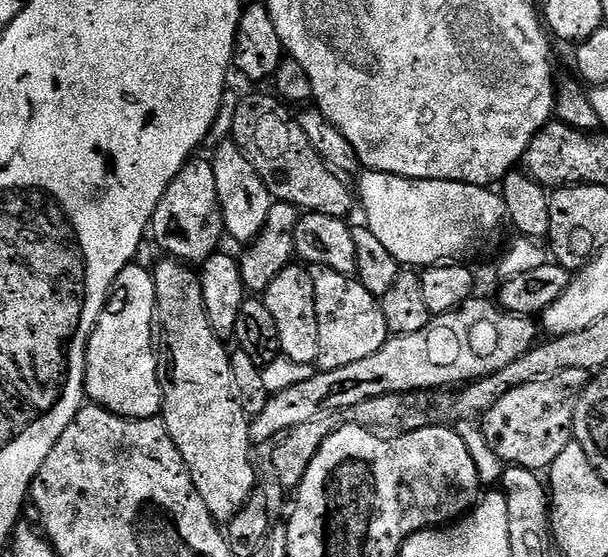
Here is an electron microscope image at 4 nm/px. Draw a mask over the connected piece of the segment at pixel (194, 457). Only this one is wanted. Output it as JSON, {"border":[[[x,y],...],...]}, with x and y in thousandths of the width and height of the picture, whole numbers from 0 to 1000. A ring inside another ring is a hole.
{"border":[[[265,467],[250,485],[253,524],[257,526],[257,575],[260,587],[260,675],[270,706],[266,749],[280,776],[280,790],[293,804],[316,858],[339,919],[357,941],[372,941],[398,919],[408,894],[423,878],[421,844],[414,838],[418,795],[411,776],[410,745],[391,725],[382,680],[378,628],[363,609],[352,603],[345,575],[339,567],[339,539],[332,539],[332,510],[327,490],[314,476],[294,467]]]}

